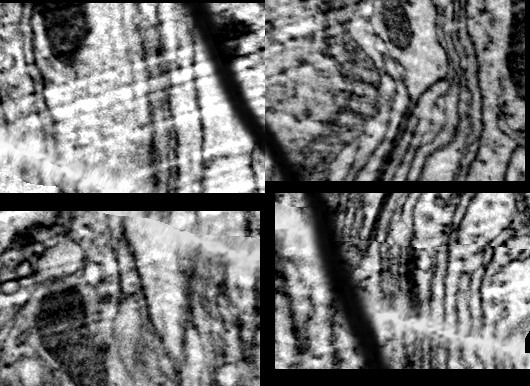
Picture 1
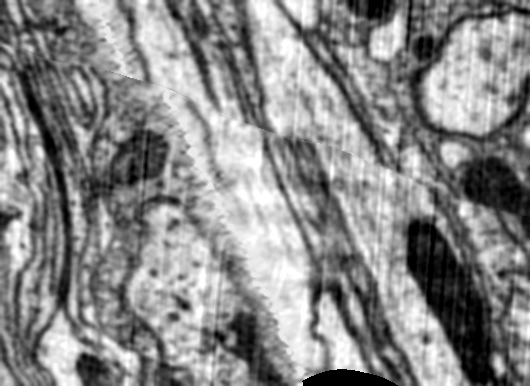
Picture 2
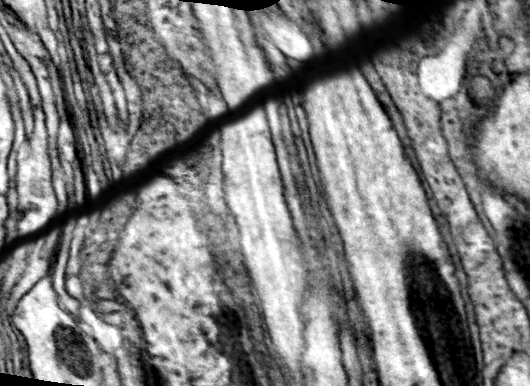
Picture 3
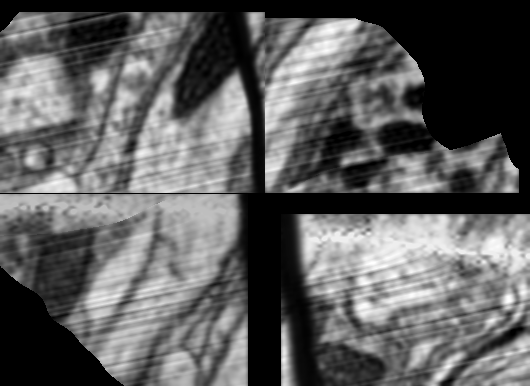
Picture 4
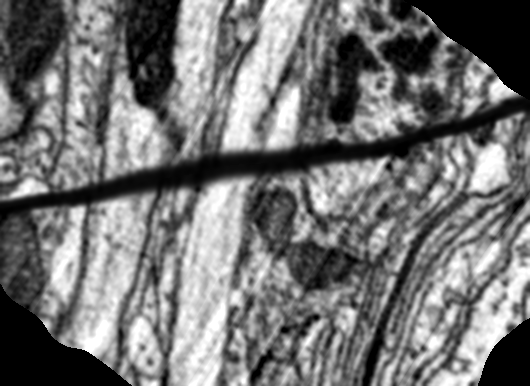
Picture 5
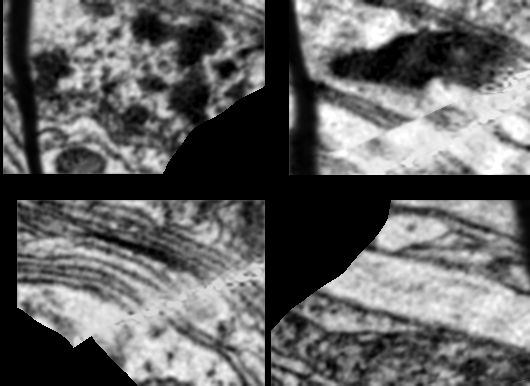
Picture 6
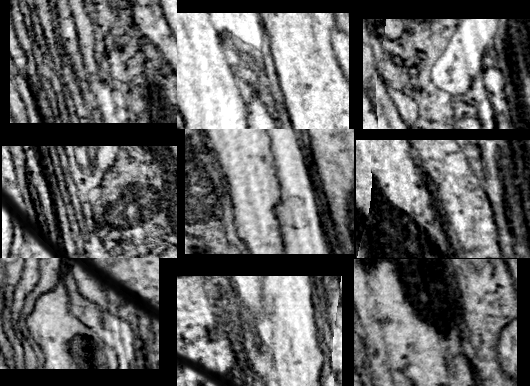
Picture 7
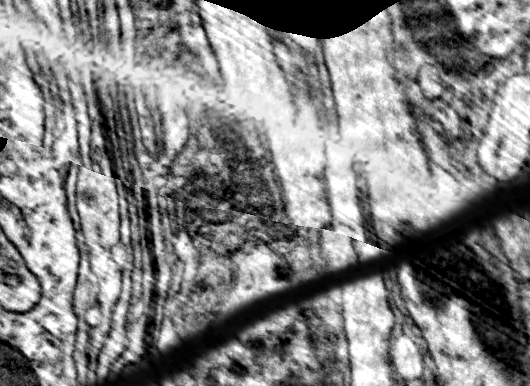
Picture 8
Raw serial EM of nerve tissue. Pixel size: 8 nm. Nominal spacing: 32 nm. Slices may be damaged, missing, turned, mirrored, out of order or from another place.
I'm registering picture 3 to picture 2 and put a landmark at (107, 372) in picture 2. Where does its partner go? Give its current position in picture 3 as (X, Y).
(82, 345)

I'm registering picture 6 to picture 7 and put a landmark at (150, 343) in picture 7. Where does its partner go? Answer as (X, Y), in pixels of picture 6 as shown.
(108, 108)

